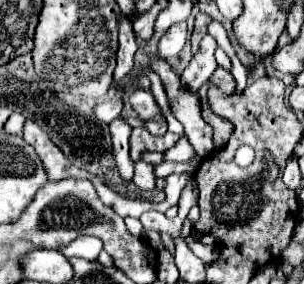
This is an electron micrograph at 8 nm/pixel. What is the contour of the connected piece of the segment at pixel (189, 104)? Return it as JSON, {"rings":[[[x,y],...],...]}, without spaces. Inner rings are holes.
{"rings":[[[152,58],[152,68],[160,76],[162,86],[168,94],[170,110],[174,118],[184,126],[184,134],[192,142],[194,150],[200,156],[206,156],[214,150],[212,144],[212,126],[204,122],[202,118],[202,106],[200,106],[200,96],[194,90],[188,90],[180,76],[174,72],[174,68],[166,60]]]}

